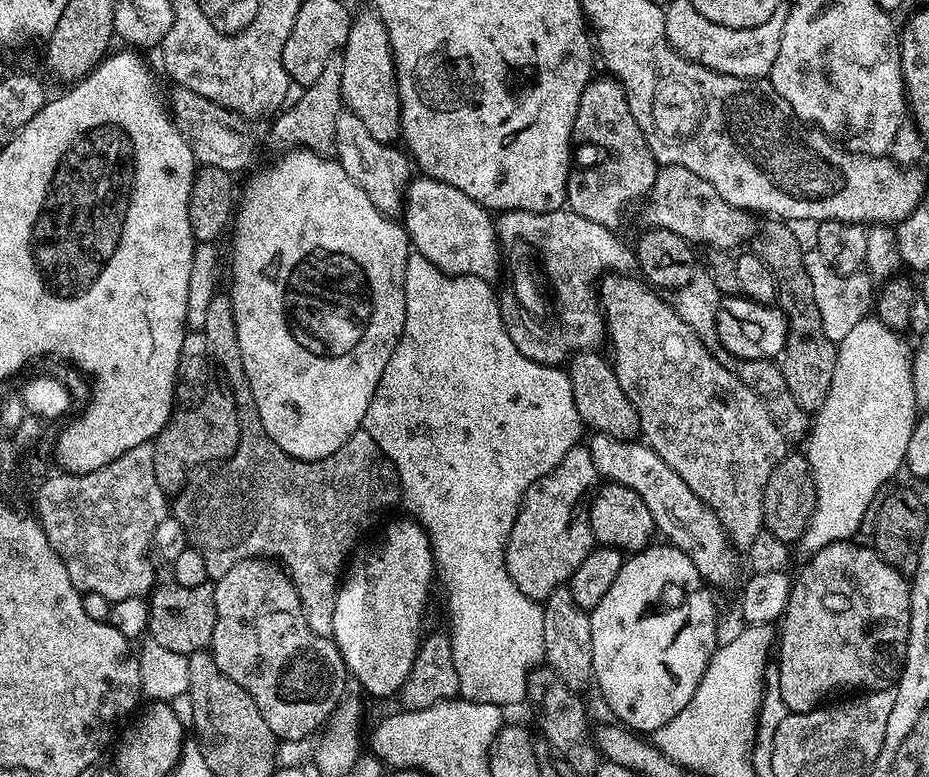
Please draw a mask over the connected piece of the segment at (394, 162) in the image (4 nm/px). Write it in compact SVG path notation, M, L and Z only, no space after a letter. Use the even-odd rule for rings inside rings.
M342 110L336 115L335 159L339 160L342 170L346 170L346 174L350 174L350 178L354 178L354 182L358 182L362 190L366 190L366 198L370 198L377 210L385 214L396 214L401 211L404 189L410 182L409 157L396 147L395 143L383 144L378 142L378 138L373 138L370 130L366 130L366 126L358 122L353 112Z

